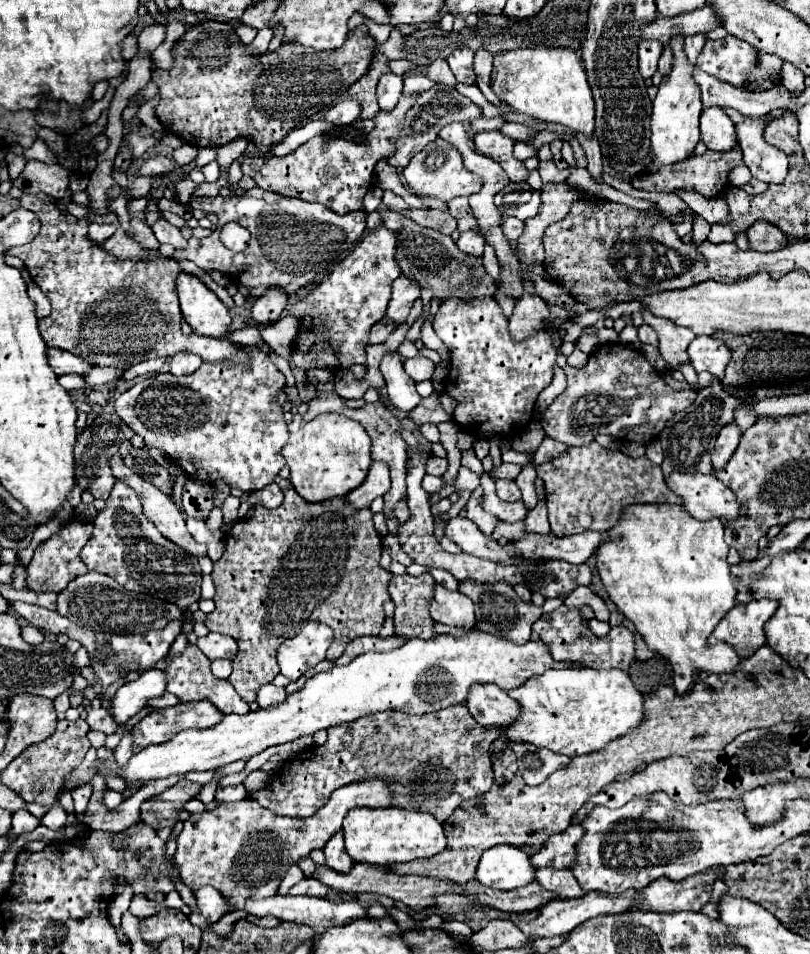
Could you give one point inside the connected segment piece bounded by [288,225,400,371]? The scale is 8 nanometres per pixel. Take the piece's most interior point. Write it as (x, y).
(335, 319)

